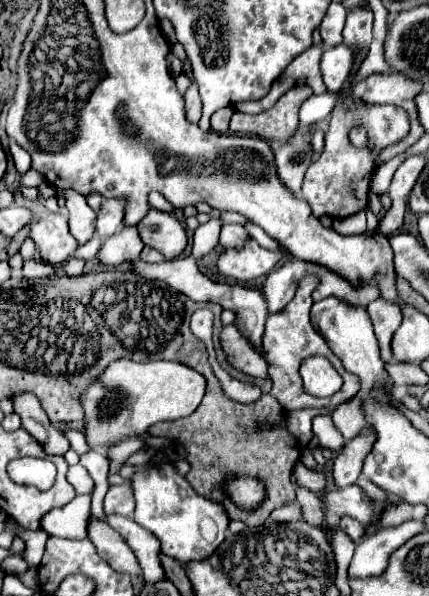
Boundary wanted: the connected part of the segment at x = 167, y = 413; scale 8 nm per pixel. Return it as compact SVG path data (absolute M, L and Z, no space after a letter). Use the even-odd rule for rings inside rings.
M118 359L106 367L102 377L90 385L82 397L86 411L86 439L93 450L96 447L108 449L112 443L124 441L130 433L146 433L150 425L158 421L172 421L176 417L186 417L196 411L206 391L206 381L194 369L188 369L182 363L174 361L152 361L152 363L134 363L128 359ZM112 393L120 393L122 401L116 405L116 411L104 415L106 401Z

